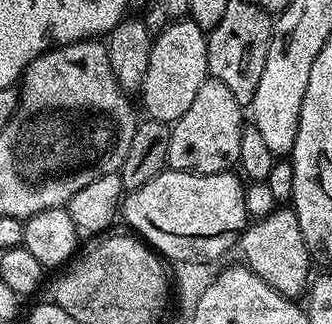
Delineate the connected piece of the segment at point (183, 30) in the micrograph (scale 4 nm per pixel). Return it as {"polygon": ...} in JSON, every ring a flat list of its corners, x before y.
{"polygon":[[184,18,173,22,164,32,158,33,151,41,149,66,141,85,143,108,146,115,163,124,174,125,176,120,189,110,197,90,209,78,207,70,207,32,197,22]]}

